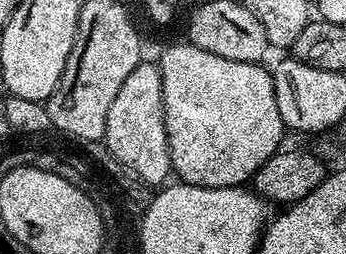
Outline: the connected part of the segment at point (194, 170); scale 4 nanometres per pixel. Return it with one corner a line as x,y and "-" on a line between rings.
188,40
181,41
168,47
160,61
164,124
173,173
193,186
217,190
249,183
254,173
283,145
284,127
280,108
276,108
274,75
257,62
224,60
224,56
212,56
212,52
204,52
204,48
196,48

